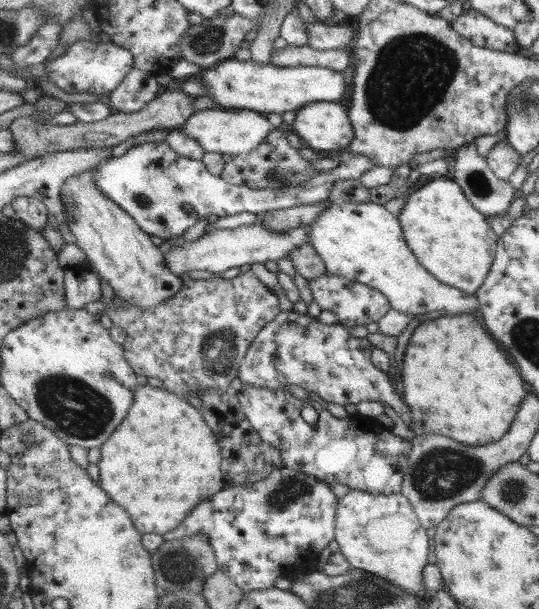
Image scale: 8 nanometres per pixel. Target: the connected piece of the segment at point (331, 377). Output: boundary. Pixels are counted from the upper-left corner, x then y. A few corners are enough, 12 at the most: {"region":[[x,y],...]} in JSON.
{"region":[[283,311],[243,363],[243,388],[292,383],[343,406],[411,411],[367,338]]}

